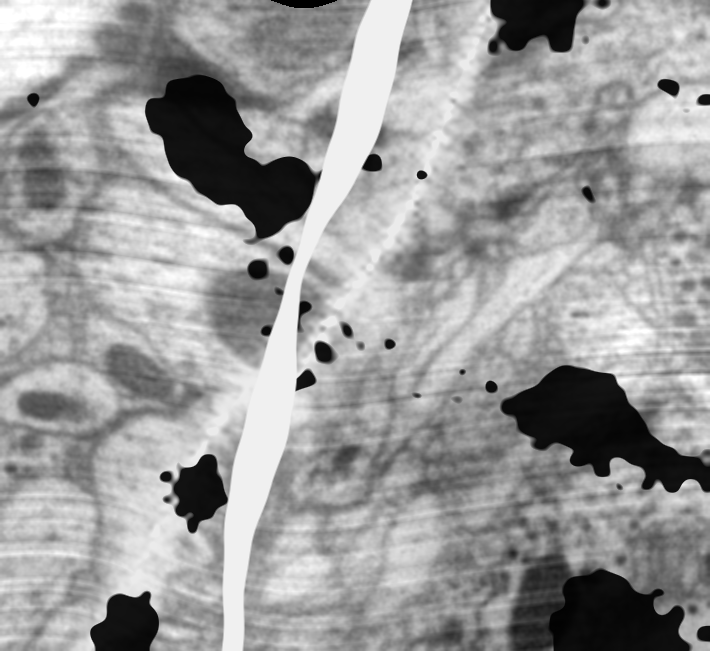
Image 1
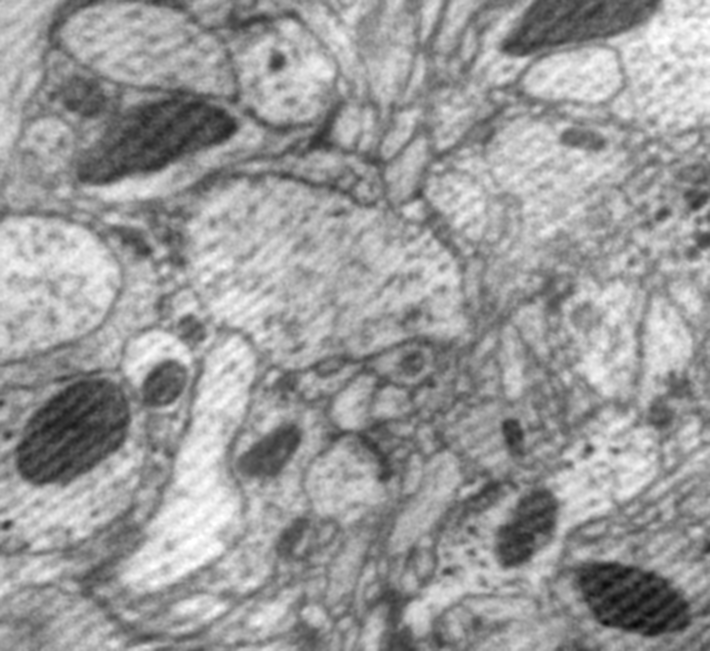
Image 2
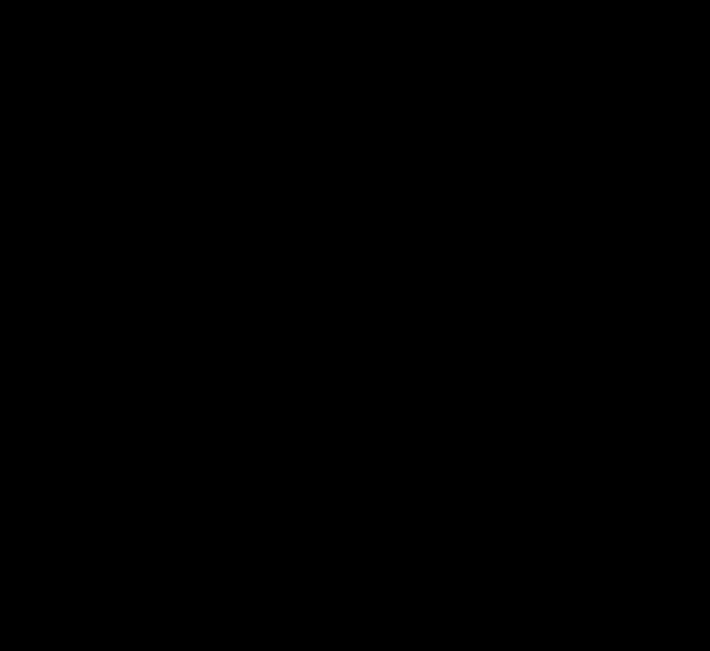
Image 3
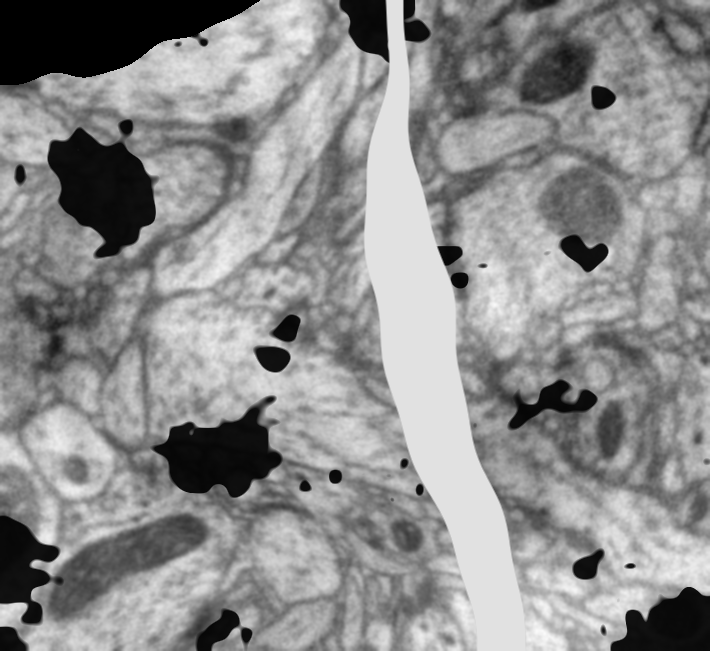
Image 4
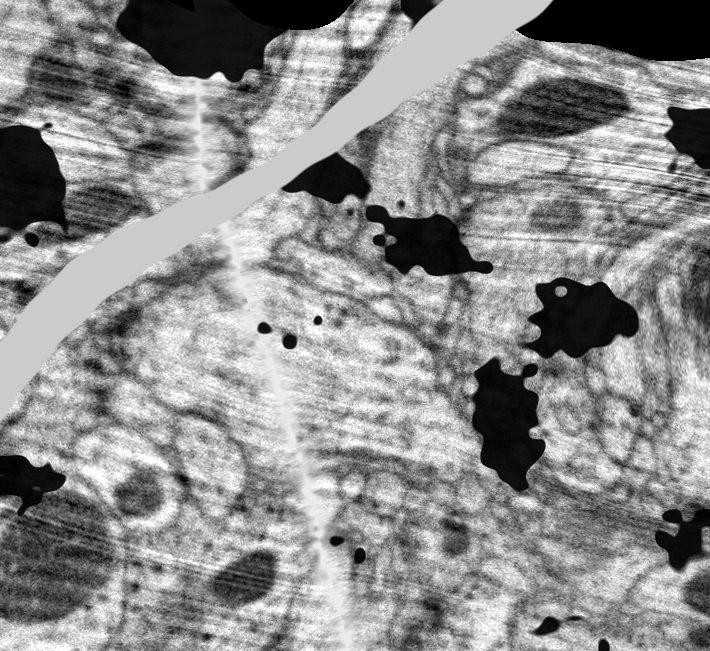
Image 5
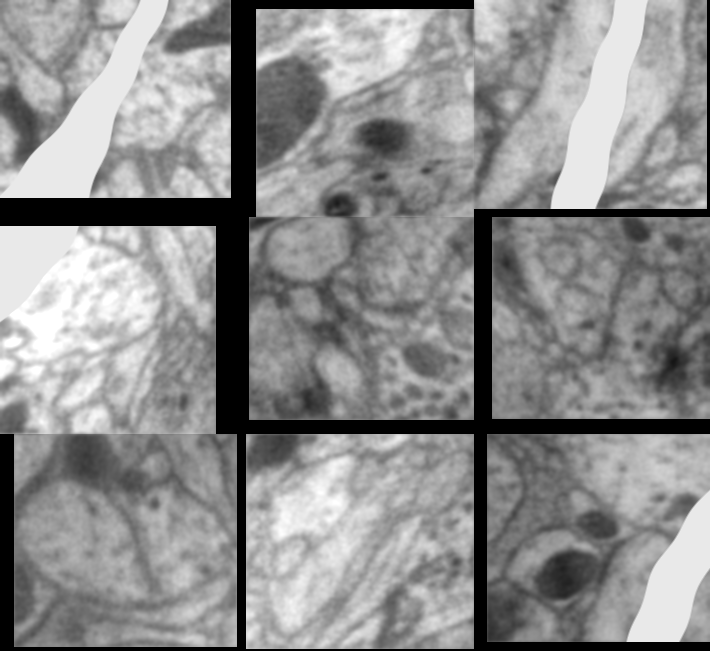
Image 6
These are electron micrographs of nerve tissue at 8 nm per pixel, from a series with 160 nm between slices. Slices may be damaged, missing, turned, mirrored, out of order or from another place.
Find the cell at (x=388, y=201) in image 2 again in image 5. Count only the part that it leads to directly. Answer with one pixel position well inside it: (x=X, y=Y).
(x=393, y=183)

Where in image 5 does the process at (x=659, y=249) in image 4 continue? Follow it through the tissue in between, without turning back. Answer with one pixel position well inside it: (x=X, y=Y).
(x=622, y=364)

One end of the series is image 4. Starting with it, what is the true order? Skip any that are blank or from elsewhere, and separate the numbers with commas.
4, 5, 2, 6, 1

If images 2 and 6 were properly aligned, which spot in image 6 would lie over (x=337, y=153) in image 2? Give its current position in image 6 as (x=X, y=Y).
(x=227, y=629)

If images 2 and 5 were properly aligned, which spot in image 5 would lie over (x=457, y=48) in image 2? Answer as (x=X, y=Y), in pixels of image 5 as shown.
(x=418, y=133)

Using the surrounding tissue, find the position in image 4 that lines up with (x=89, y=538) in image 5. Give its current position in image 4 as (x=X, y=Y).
(x=16, y=504)

